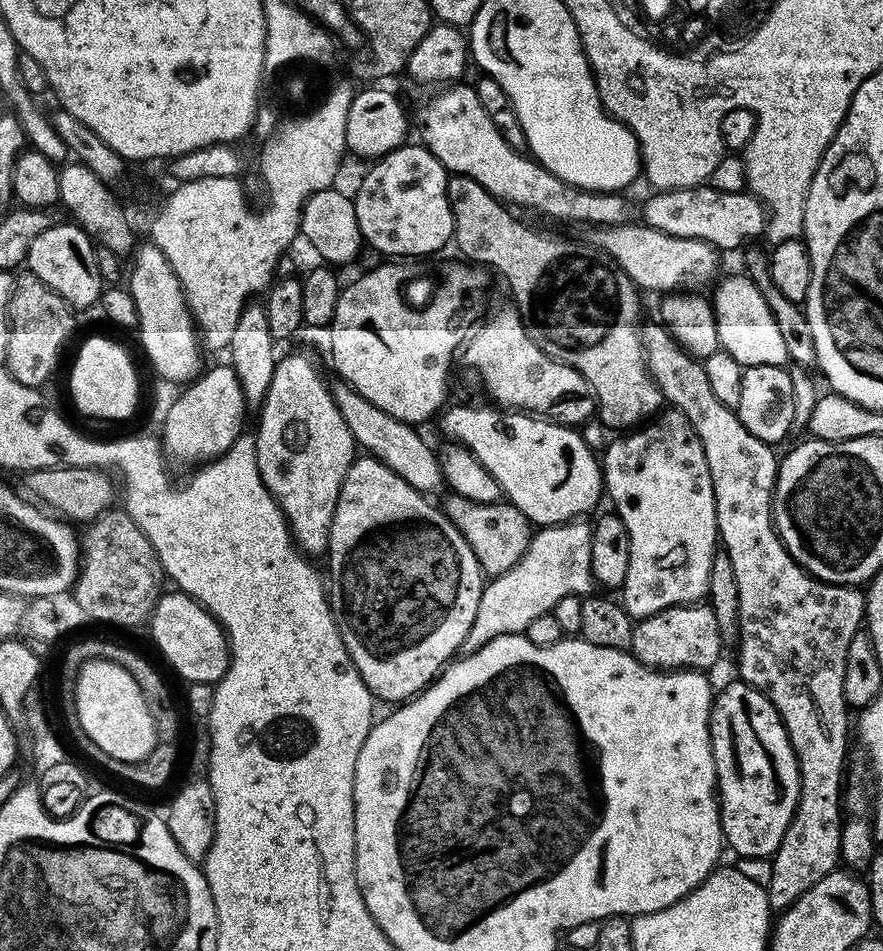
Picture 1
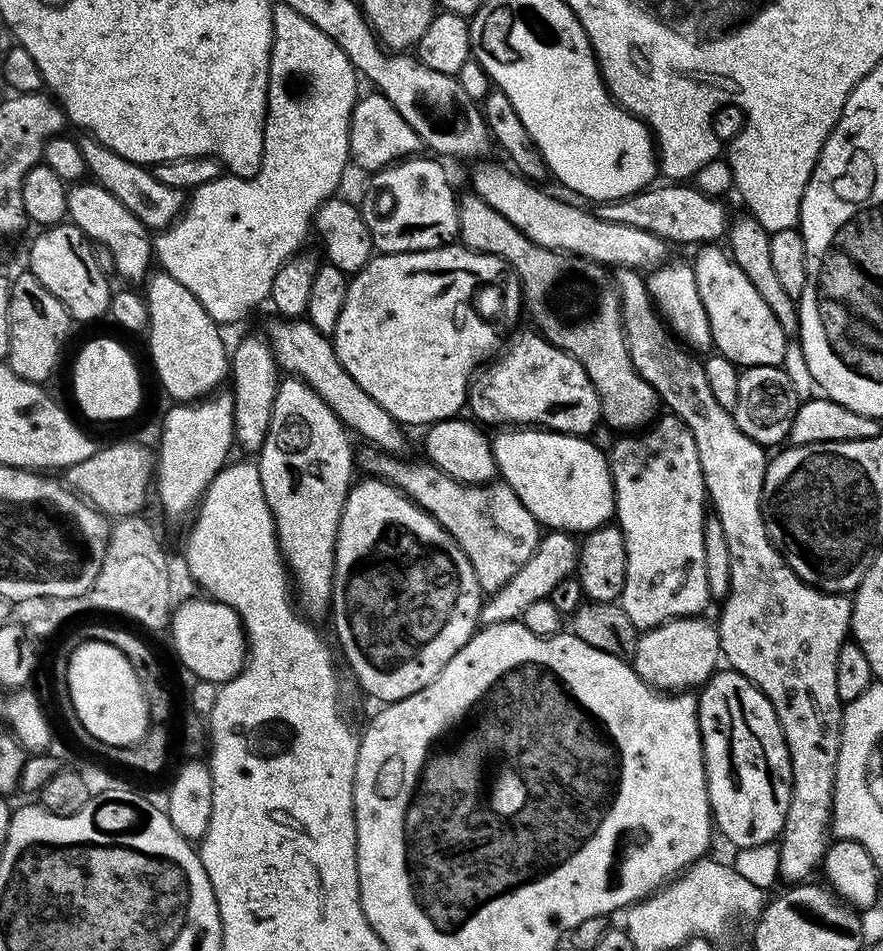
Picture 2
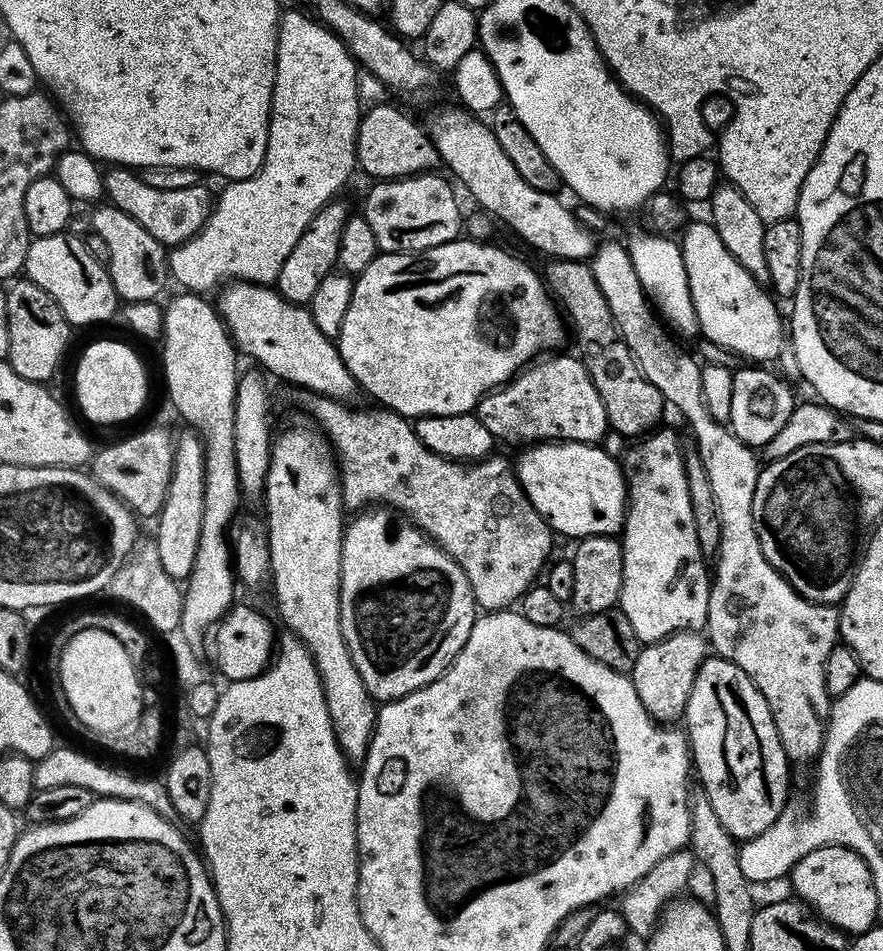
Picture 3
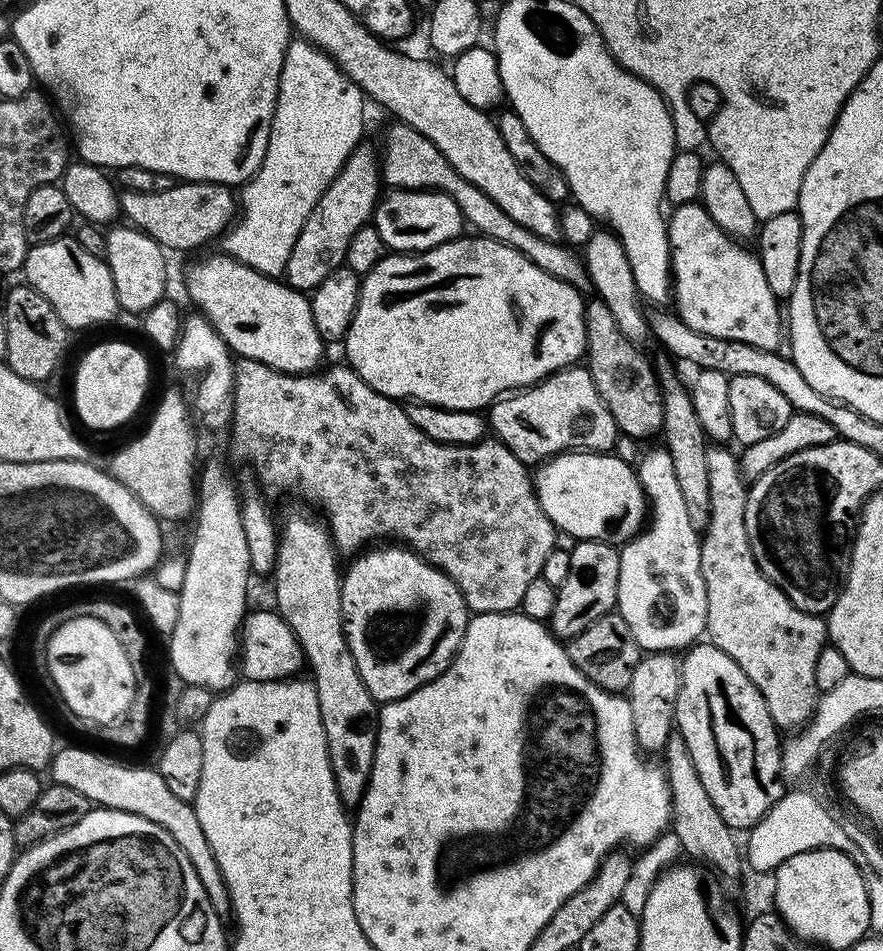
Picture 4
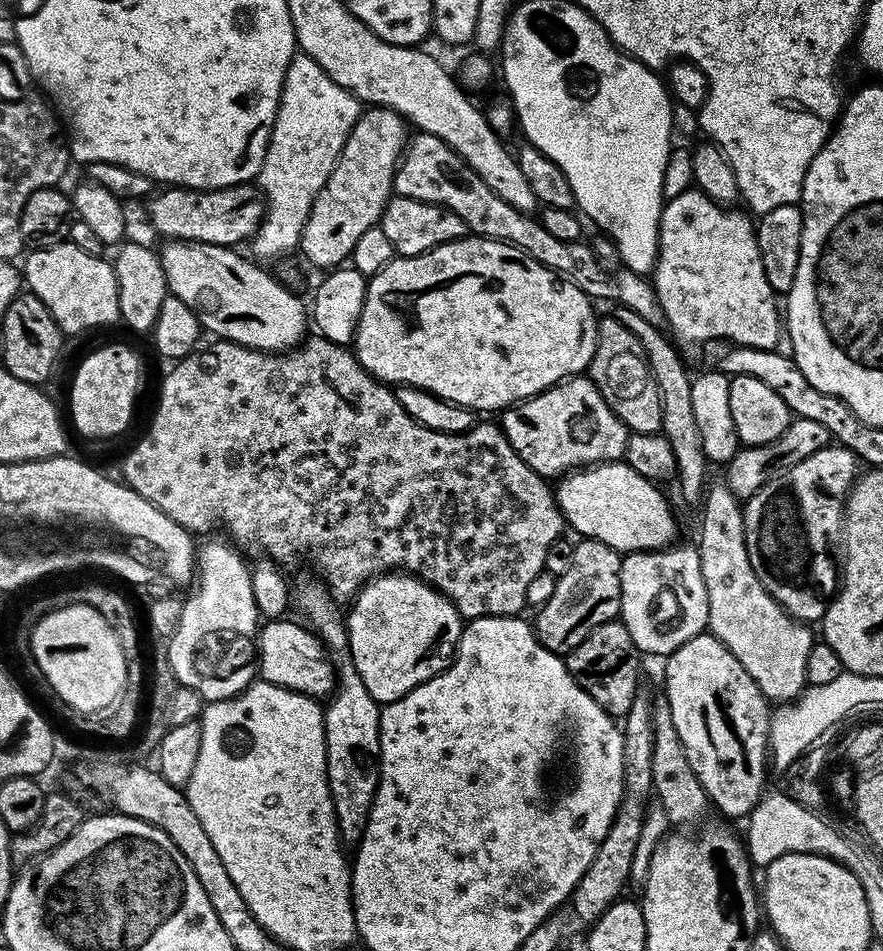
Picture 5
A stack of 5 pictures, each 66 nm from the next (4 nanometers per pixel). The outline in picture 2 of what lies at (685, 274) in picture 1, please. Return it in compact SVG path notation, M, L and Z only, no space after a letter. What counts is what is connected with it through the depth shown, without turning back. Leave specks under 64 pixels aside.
M488 162L475 165L477 168L472 172L471 191L480 196L486 206L498 210L498 214L502 214L506 222L518 226L518 230L522 230L522 234L526 234L530 242L551 252L566 252L569 256L581 256L605 266L648 270L665 259L665 241L654 233L630 225L602 221L595 217L592 210L583 212L576 204L567 204L556 196L547 196L540 189L543 187L524 179L519 172L503 163L484 163Z

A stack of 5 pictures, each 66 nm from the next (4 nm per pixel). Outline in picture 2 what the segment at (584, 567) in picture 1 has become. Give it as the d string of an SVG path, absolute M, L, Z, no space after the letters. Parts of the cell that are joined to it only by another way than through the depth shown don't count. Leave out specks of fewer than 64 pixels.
M559 530L549 531L536 547L530 562L526 562L526 566L522 566L522 570L518 570L518 574L514 574L514 578L502 590L491 593L483 601L480 609L481 621L484 624L497 624L507 620L520 620L528 606L538 602L539 599L549 599L554 588L558 586L558 582L562 582L562 578L573 575L577 568L577 537Z

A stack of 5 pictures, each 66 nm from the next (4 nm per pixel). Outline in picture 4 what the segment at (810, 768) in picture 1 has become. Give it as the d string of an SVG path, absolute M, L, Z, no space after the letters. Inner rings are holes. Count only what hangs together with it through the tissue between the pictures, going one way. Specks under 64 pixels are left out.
M606 228L595 229L582 248L582 259L585 266L587 266L588 279L591 287L593 289L596 288L597 292L595 293L599 296L599 299L604 301L611 314L614 315L615 321L618 323L618 328L622 331L622 334L633 342L641 342L640 340L646 338L649 339L648 318L645 309L643 307L640 309L642 297L640 291L636 288L634 274L630 270L630 262L629 258L626 257L625 248L622 246L620 240L617 239L615 233ZM728 446L709 447L706 454L706 467L710 473L710 522L702 533L700 542L700 561L702 562L702 578L706 582L706 610L708 626L706 636L711 643L717 644L758 686L758 694L766 702L766 710L770 710L770 718L777 729L796 728L800 730L807 725L816 712L818 693L814 680L814 666L818 662L818 654L829 643L828 625L823 615L815 616L809 612L798 610L786 594L758 566L754 554L750 550L750 538L746 538L746 498L749 485L740 473L740 461L737 453L731 452Z

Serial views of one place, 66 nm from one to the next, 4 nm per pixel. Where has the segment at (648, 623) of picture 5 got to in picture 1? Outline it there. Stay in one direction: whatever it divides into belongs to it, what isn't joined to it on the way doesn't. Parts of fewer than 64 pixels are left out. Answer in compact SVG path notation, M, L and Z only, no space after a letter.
M669 407L661 411L655 417L654 422L645 423L627 434L620 434L617 440L614 438L607 441L607 448L602 453L602 475L606 496L612 499L611 507L617 516L622 518L626 530L630 534L630 570L626 570L626 582L622 589L622 607L629 616L636 620L645 620L647 616L658 614L667 608L673 608L679 604L695 604L703 601L708 594L708 583L710 582L710 566L714 562L718 551L718 529L716 526L716 499L714 498L714 486L710 482L710 466L706 466L706 454L702 450L702 442L690 426L686 414L682 414L677 408Z

